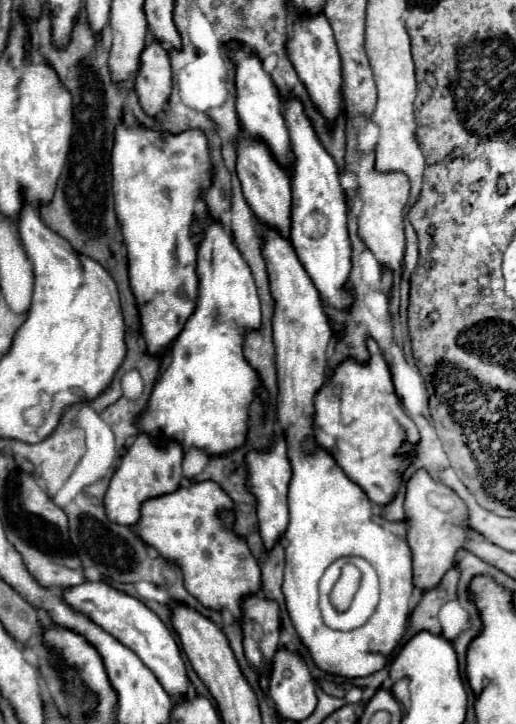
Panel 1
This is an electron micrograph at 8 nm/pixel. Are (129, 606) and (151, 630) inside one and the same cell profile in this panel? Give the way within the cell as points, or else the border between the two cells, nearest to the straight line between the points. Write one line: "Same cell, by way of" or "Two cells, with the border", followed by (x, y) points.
Same cell, by way of (139, 616)

